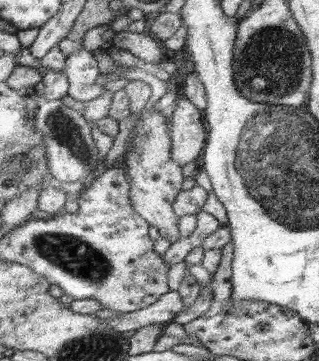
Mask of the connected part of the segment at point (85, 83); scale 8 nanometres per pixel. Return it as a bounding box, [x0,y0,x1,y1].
[63,49,107,102]

